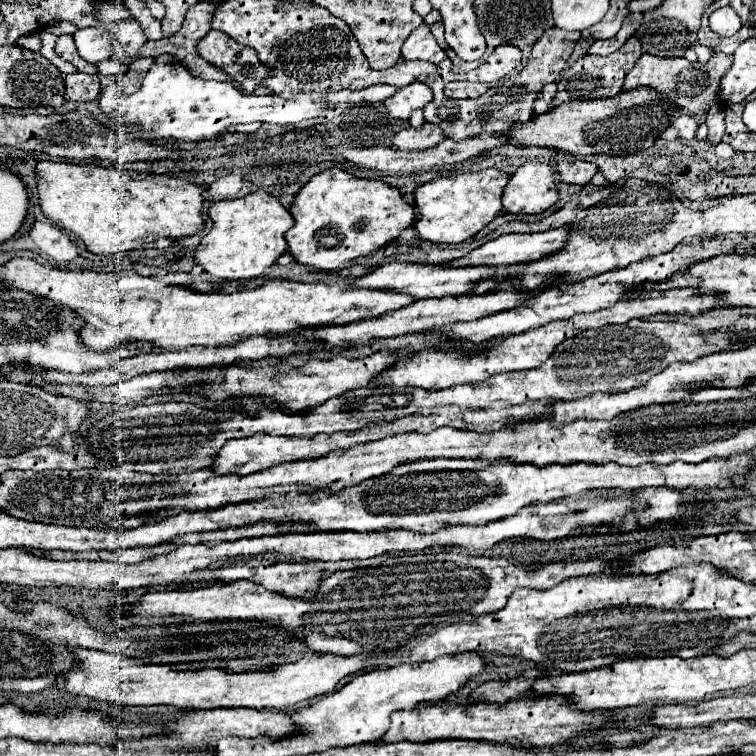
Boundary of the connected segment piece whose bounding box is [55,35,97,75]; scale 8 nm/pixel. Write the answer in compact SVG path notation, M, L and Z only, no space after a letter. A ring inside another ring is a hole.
M61 35L57 39L57 45L55 45L55 51L59 57L63 57L65 61L69 61L71 65L77 67L77 71L83 71L83 73L97 73L97 67L83 61L79 55L77 55L77 49L75 49L75 43L73 43L73 37L71 35Z

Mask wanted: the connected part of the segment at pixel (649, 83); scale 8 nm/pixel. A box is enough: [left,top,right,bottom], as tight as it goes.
[623,53,733,115]

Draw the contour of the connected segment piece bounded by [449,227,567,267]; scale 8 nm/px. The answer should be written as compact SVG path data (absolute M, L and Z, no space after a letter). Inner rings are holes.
M559 227L559 229L549 229L543 233L507 233L501 235L497 239L491 239L487 243L483 243L481 247L473 249L471 253L467 253L465 257L453 259L449 261L451 267L463 267L463 265L485 265L485 267L499 267L499 265L519 265L519 263L529 263L529 261L537 261L557 249L561 249L567 241L567 227Z

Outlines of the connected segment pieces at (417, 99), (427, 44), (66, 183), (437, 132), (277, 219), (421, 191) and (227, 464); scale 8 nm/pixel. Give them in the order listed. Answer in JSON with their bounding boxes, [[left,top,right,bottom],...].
[[385,83,433,119],[403,23,447,63],[35,161,203,255],[393,123,443,149],[193,189,293,281],[415,169,509,243],[211,435,303,475]]

